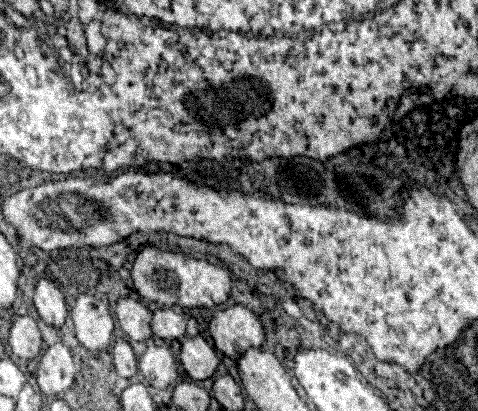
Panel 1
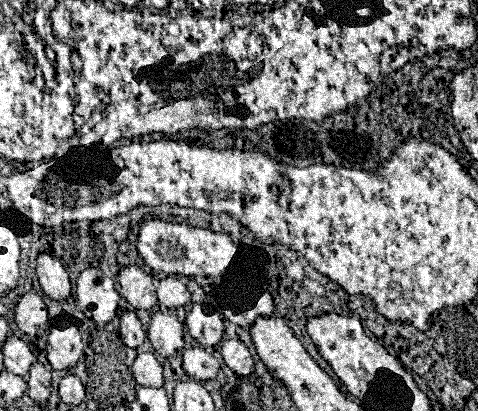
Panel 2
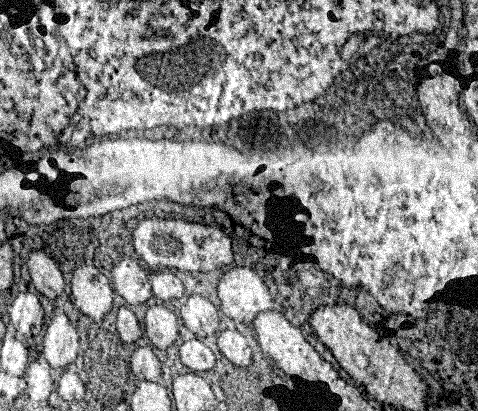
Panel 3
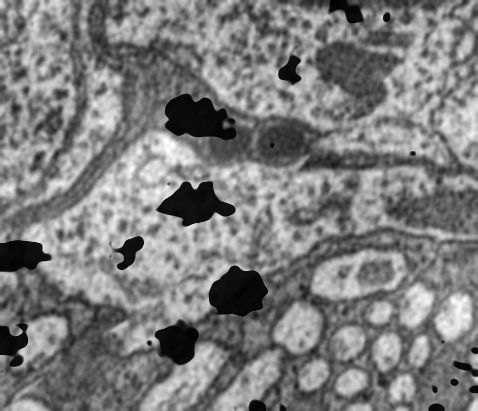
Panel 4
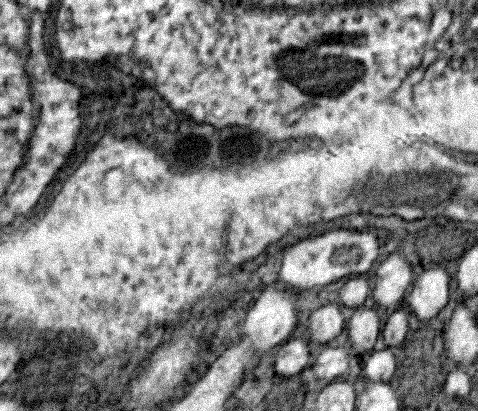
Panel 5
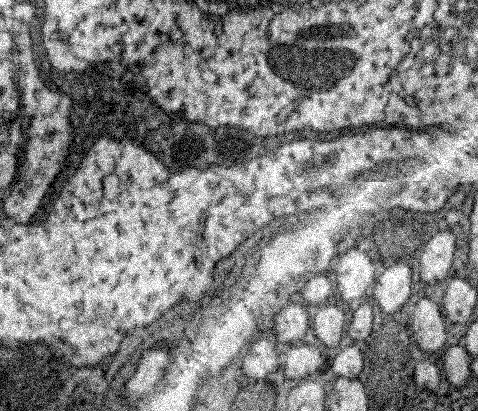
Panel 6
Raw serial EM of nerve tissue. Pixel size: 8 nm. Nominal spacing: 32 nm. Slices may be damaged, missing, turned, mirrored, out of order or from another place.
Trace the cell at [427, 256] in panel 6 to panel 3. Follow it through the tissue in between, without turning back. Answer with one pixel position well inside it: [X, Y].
[48, 279]

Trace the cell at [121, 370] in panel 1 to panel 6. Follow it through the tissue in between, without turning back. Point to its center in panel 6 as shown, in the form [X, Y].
[361, 323]

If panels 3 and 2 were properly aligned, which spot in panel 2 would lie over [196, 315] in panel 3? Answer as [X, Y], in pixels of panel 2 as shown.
[199, 322]

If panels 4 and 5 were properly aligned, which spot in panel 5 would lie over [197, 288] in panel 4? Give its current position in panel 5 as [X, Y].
[170, 278]

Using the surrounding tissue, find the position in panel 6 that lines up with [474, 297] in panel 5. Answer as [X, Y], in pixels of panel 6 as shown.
[436, 290]

